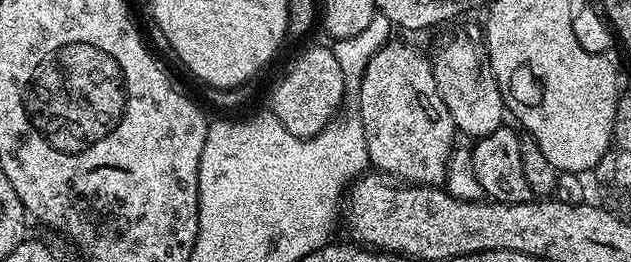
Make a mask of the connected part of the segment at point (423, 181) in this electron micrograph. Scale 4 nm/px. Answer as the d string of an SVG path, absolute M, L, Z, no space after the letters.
M387 41L368 59L356 101L370 165L377 172L420 185L438 187L445 182L446 168L456 148L456 130L427 54L425 57L406 41Z

